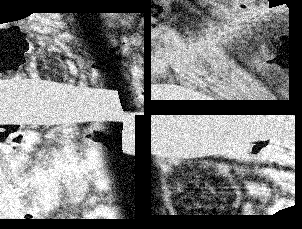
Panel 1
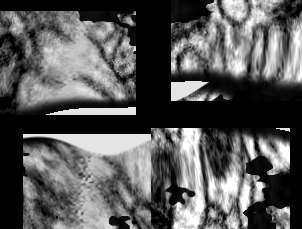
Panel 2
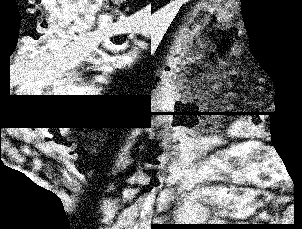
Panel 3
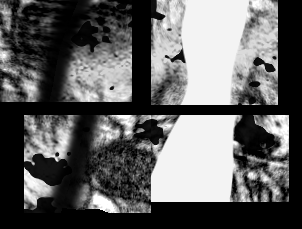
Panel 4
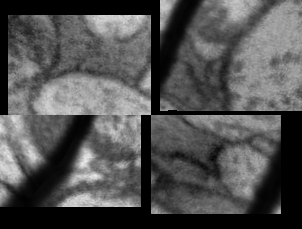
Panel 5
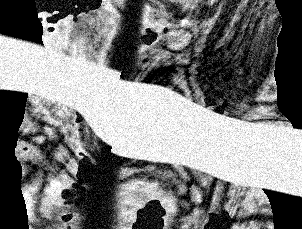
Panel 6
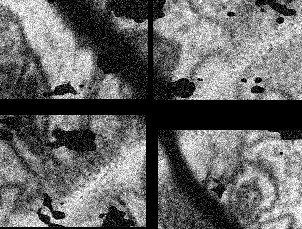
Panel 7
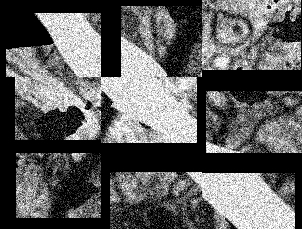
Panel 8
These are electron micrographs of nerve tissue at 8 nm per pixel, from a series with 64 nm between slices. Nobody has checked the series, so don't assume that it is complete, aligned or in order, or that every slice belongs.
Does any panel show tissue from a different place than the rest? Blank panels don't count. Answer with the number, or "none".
5

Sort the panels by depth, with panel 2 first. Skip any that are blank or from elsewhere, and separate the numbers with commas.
2, 6, 3, 8, 1, 7, 4

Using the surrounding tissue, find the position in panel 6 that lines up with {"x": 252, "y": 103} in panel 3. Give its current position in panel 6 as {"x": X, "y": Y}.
{"x": 246, "y": 88}

